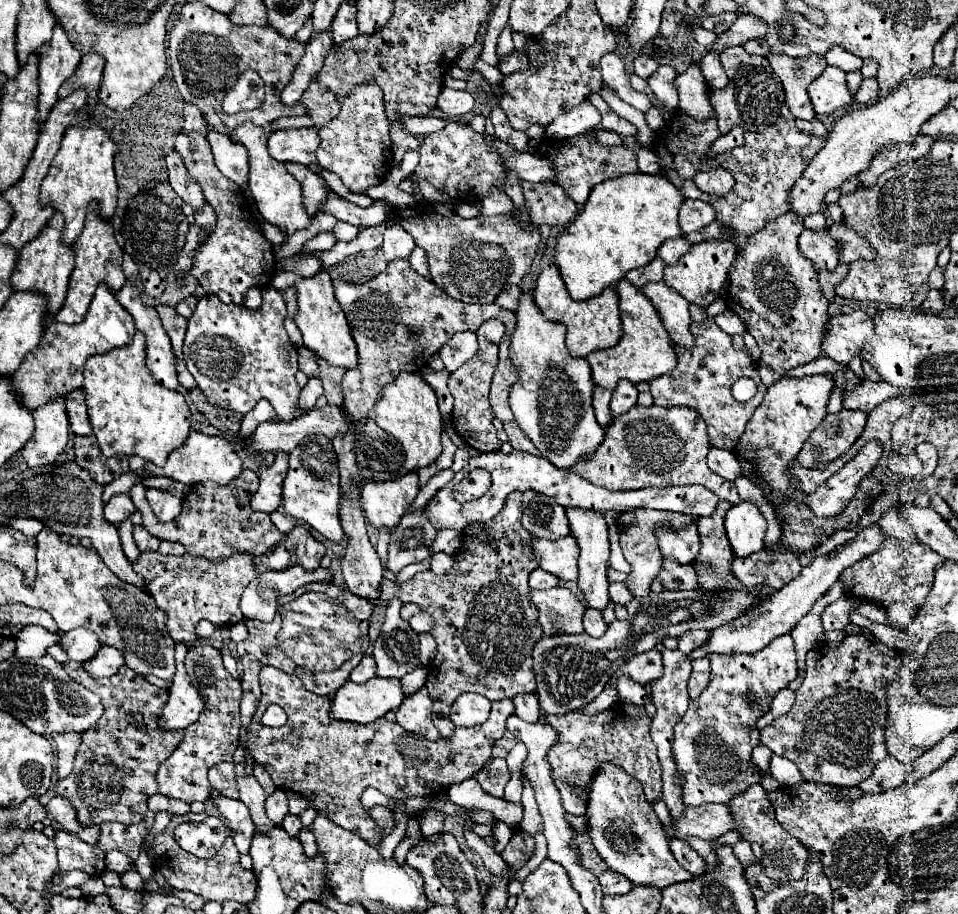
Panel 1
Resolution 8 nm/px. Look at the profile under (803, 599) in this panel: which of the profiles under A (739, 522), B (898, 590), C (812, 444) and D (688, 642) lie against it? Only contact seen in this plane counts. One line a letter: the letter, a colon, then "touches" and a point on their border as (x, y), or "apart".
A: apart
B: touches (862, 558)
C: apart
D: touches (701, 644)

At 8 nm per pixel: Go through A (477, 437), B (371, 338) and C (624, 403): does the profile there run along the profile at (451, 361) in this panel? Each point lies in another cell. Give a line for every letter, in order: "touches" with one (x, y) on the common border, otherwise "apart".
A: touches (473, 356)
B: touches (454, 335)
C: apart

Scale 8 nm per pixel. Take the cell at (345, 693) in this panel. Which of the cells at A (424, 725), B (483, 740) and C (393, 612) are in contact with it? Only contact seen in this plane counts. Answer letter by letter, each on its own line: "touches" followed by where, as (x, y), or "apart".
A: touches (400, 703)
B: touches (347, 720)
C: touches (387, 677)

